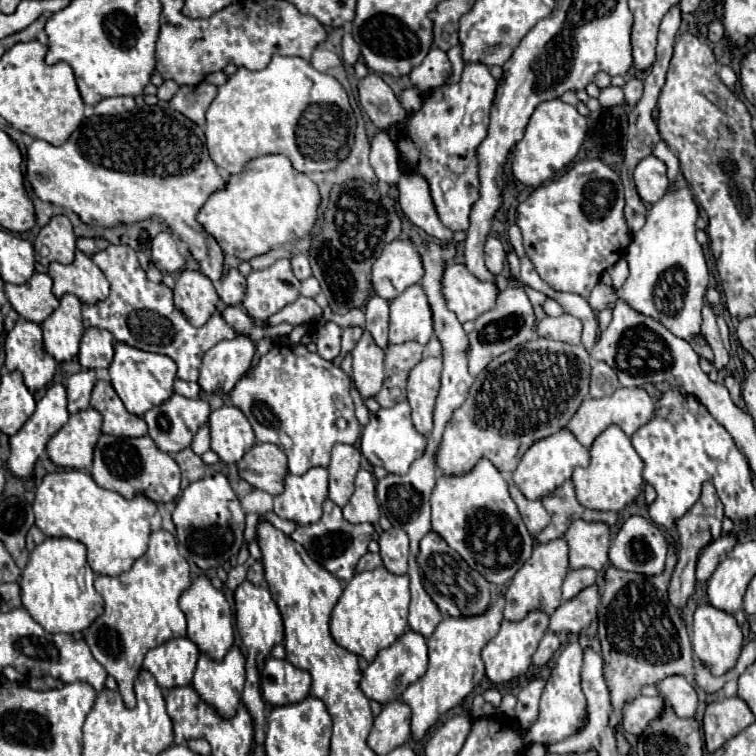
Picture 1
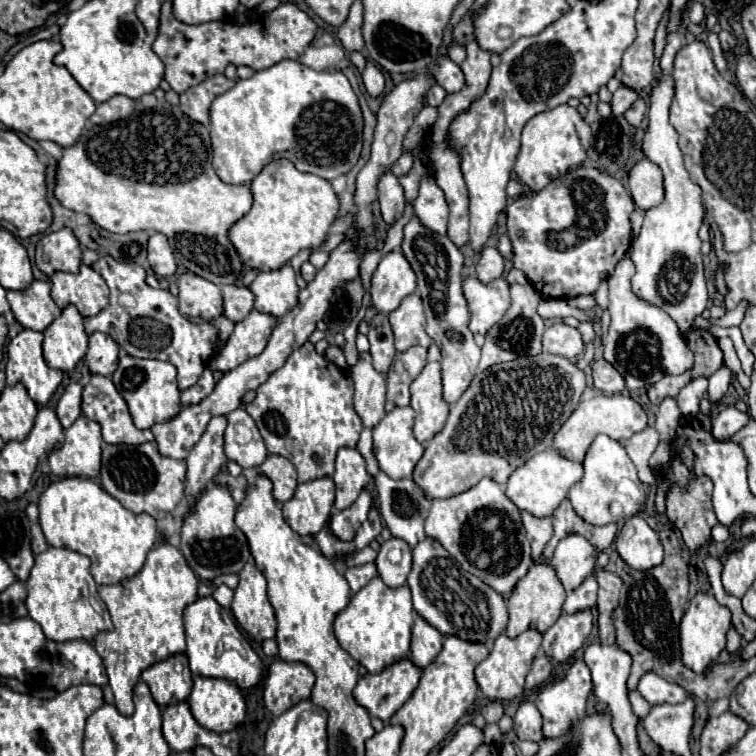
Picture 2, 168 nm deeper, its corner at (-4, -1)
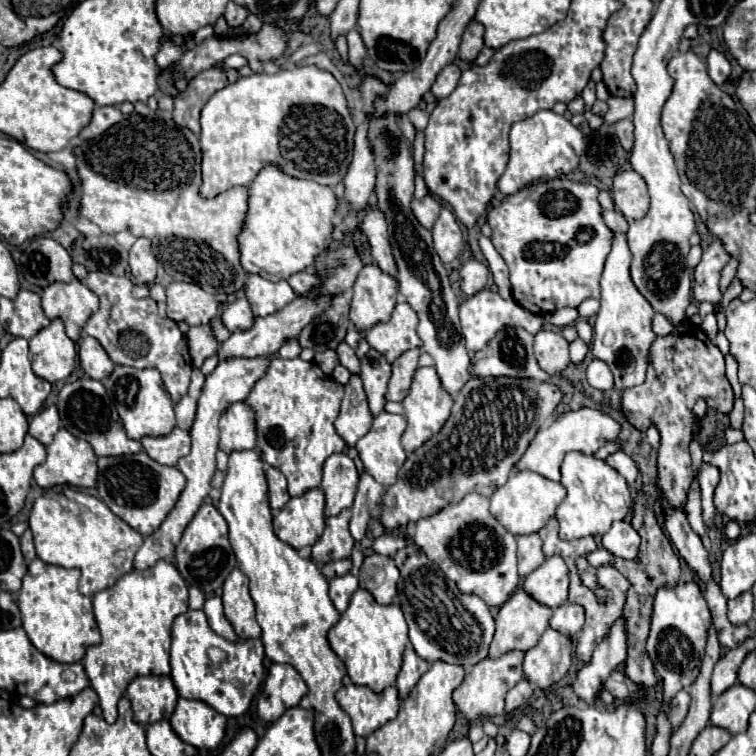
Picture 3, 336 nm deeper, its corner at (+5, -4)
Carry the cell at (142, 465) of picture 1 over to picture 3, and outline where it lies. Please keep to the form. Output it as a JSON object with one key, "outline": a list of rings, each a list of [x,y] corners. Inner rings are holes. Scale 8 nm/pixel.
{"outline":[[[144,451],[122,457],[100,457],[98,459],[98,493],[100,499],[110,507],[114,515],[124,519],[140,535],[152,535],[166,515],[176,505],[186,485],[184,475],[176,467],[164,467],[152,461]]]}

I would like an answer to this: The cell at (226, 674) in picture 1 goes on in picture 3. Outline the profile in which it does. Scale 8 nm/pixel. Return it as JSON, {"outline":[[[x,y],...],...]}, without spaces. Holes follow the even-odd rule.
{"outline":[[[178,699],[176,711],[170,717],[174,733],[196,749],[216,749],[224,737],[226,717],[212,711],[206,703],[194,699]]]}

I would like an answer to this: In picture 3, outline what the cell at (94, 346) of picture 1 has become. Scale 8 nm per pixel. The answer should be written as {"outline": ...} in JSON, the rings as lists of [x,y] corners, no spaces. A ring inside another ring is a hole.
{"outline":[[[82,337],[78,343],[78,357],[80,357],[80,367],[96,381],[106,379],[114,371],[114,363],[108,359],[106,351],[96,343],[92,337]]]}

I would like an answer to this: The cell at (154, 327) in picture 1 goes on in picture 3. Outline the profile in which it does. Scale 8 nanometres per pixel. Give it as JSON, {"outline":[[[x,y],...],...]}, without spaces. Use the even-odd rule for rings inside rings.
{"outline":[[[92,271],[88,273],[86,287],[98,295],[100,309],[88,319],[88,323],[84,325],[84,333],[98,339],[116,365],[128,365],[136,369],[158,369],[166,391],[170,393],[172,401],[178,403],[188,391],[192,371],[192,357],[188,353],[186,335],[182,335],[174,321],[162,319],[158,315],[154,299],[132,297],[132,281],[128,277],[116,277],[106,271]]]}

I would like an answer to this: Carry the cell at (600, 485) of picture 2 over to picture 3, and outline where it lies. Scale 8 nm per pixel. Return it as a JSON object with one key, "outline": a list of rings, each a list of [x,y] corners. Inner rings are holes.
{"outline":[[[568,453],[560,467],[560,485],[566,489],[566,499],[556,511],[560,523],[560,539],[572,541],[588,535],[604,535],[614,521],[622,521],[632,509],[632,495],[624,477],[608,467],[602,459],[594,455]]]}

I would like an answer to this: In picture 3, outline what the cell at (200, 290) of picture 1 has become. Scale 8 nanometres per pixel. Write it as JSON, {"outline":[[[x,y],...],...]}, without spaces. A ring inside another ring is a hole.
{"outline":[[[174,281],[166,289],[166,313],[174,321],[208,325],[218,315],[218,301],[200,285]]]}

